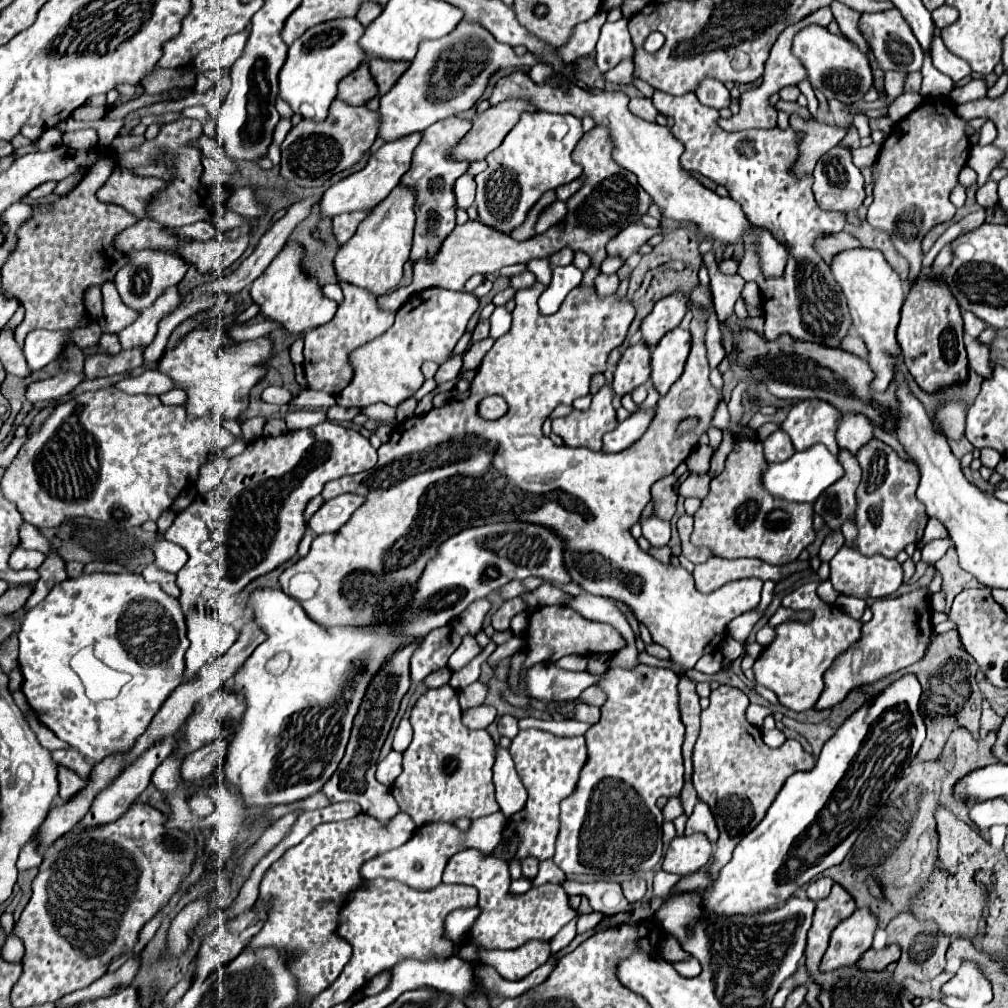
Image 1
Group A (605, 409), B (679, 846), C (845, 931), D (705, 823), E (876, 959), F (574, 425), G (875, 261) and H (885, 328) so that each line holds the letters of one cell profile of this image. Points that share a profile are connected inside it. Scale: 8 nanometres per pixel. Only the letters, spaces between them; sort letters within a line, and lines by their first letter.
A F
B
C
D
E
G H

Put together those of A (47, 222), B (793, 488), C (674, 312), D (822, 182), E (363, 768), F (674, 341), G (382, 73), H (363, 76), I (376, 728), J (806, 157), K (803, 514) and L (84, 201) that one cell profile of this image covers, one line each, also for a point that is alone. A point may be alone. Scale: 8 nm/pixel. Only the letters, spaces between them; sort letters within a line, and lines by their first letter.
A L
B
C
D
E I
F
G
H
J
K

